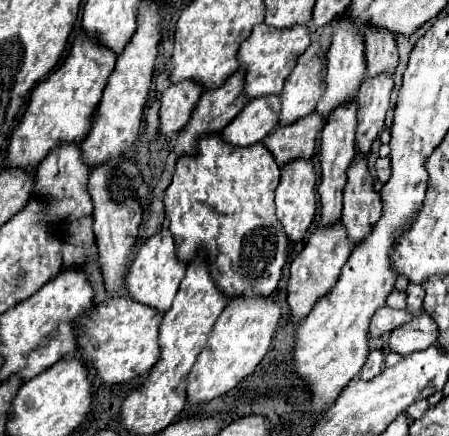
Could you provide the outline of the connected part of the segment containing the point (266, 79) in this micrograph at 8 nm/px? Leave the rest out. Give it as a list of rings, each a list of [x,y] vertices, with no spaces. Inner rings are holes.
[[[258,24],[252,28],[248,40],[240,44],[240,66],[246,70],[246,86],[244,94],[248,98],[258,98],[266,94],[280,94],[286,82],[286,76],[294,68],[294,60],[310,46],[310,30],[308,26],[294,24],[292,28],[276,30],[268,24]]]

